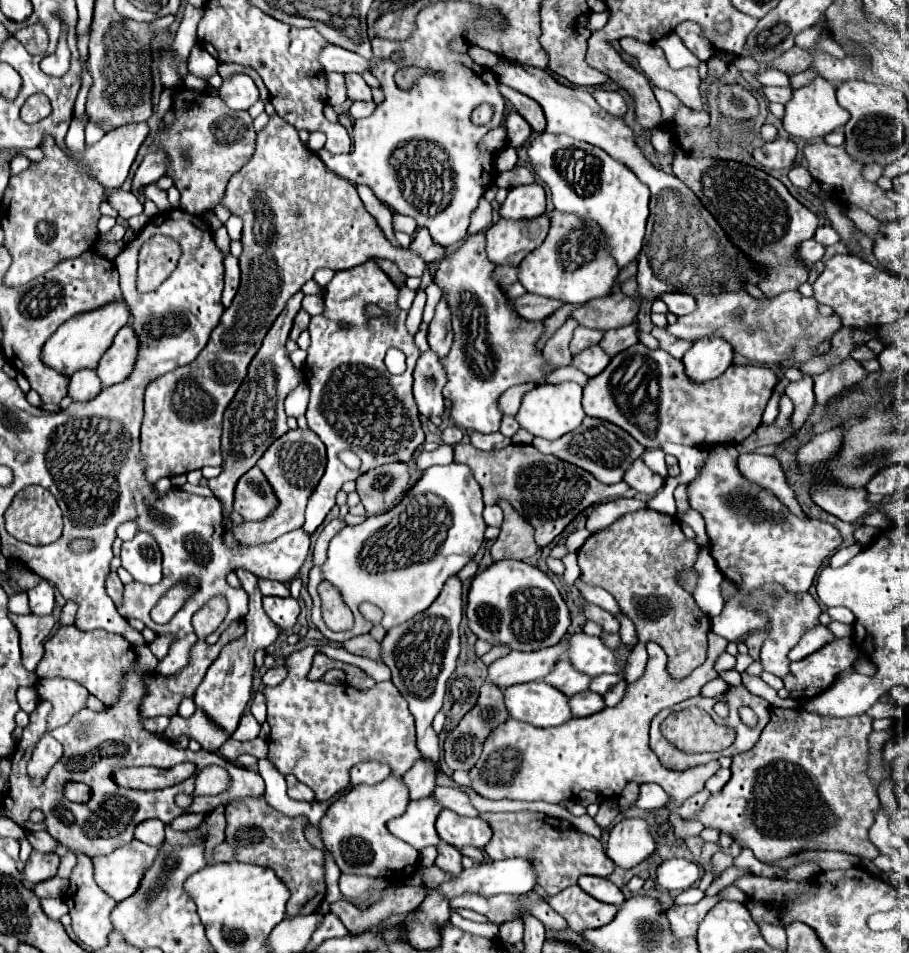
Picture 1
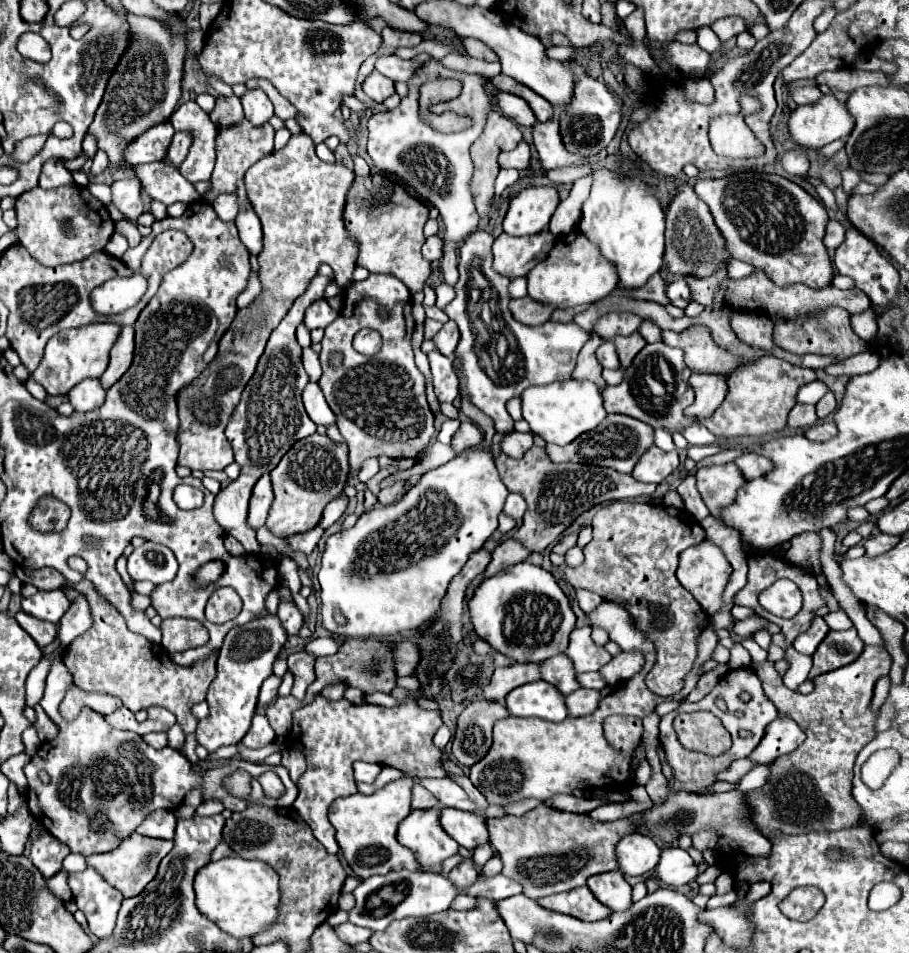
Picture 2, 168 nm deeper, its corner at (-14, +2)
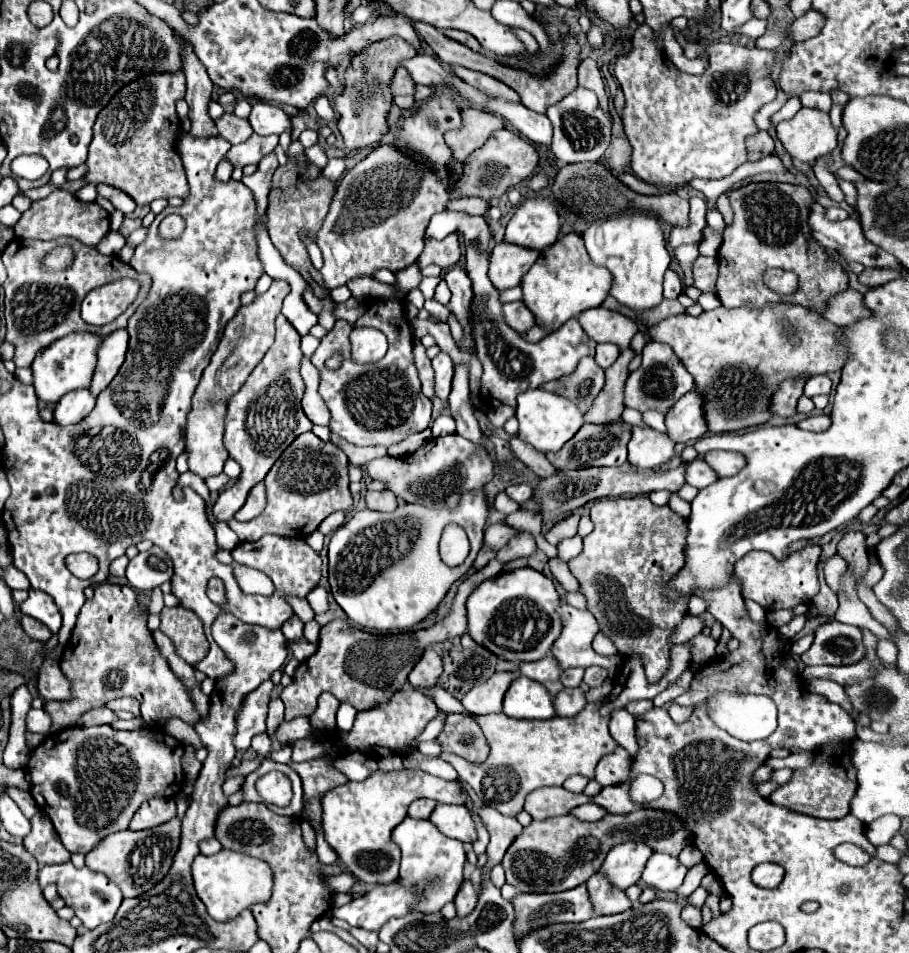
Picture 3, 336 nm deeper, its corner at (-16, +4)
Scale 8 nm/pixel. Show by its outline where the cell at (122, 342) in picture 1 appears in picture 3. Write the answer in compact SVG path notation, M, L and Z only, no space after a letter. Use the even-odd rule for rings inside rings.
M116 330L102 338L102 342L96 350L98 364L96 364L96 370L94 370L90 388L88 388L92 392L92 396L98 396L118 374L118 368L124 362L126 350L128 350L128 332L126 330Z

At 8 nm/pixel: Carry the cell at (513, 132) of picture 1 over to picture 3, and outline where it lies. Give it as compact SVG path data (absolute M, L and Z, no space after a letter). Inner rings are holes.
M452 66L452 72L456 76L460 76L464 82L476 86L478 90L490 94L490 96L496 96L496 98L506 98L506 100L512 100L512 102L520 102L520 96L510 88L506 86L504 82L488 76L488 74L480 74L480 72L474 72L474 70L464 70L460 66Z

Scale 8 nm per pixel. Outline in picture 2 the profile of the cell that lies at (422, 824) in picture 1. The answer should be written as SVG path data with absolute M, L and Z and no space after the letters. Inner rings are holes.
M440 808L412 810L400 822L396 838L414 850L426 872L438 872L442 860L458 852L458 842L454 842L440 824Z

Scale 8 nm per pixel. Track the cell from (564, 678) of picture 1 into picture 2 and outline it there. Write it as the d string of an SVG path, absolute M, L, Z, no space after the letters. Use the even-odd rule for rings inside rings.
M558 654L558 656L552 656L550 660L542 662L542 678L546 682L554 684L564 696L568 696L570 692L580 688L578 680L576 680L574 664L570 664L570 658L566 654Z

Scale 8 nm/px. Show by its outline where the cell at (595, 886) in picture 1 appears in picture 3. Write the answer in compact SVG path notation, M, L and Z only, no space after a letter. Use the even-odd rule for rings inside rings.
M594 874L586 882L586 886L588 886L588 896L590 896L590 902L592 902L594 916L620 914L620 912L632 908L632 902L628 900L628 896L622 890L608 884L608 880L600 874Z

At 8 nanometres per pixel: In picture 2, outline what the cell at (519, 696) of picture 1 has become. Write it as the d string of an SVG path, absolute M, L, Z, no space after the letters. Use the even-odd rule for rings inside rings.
M544 680L524 684L506 696L506 708L514 716L536 716L550 722L562 722L568 718L568 708L562 692Z

